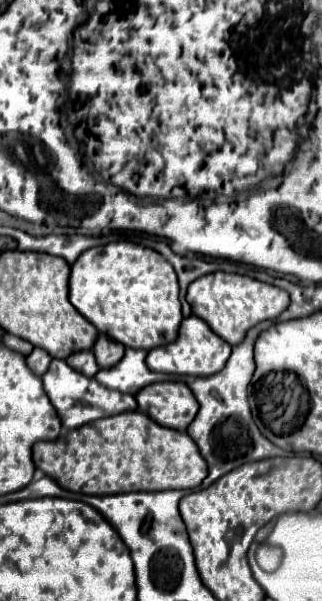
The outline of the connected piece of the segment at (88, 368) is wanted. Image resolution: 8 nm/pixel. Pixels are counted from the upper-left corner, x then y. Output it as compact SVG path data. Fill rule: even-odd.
M75 352L67 358L67 364L71 364L71 368L83 372L85 376L95 376L99 372L93 352Z

